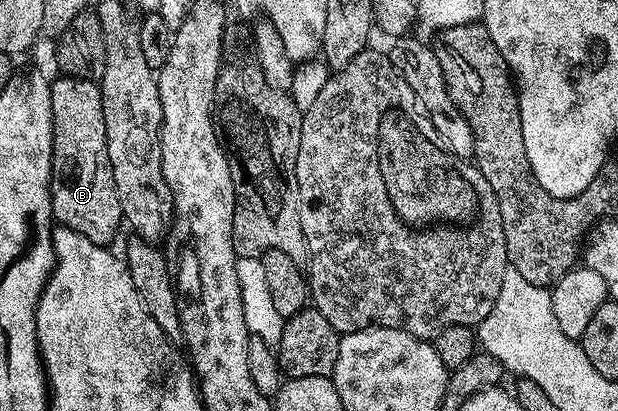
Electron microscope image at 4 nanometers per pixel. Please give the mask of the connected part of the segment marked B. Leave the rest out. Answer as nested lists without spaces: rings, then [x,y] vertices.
[[[87,77],[57,78],[52,81],[52,216],[59,224],[70,227],[70,231],[86,235],[90,243],[108,247],[122,226],[124,212],[106,151],[108,140],[100,86]]]

